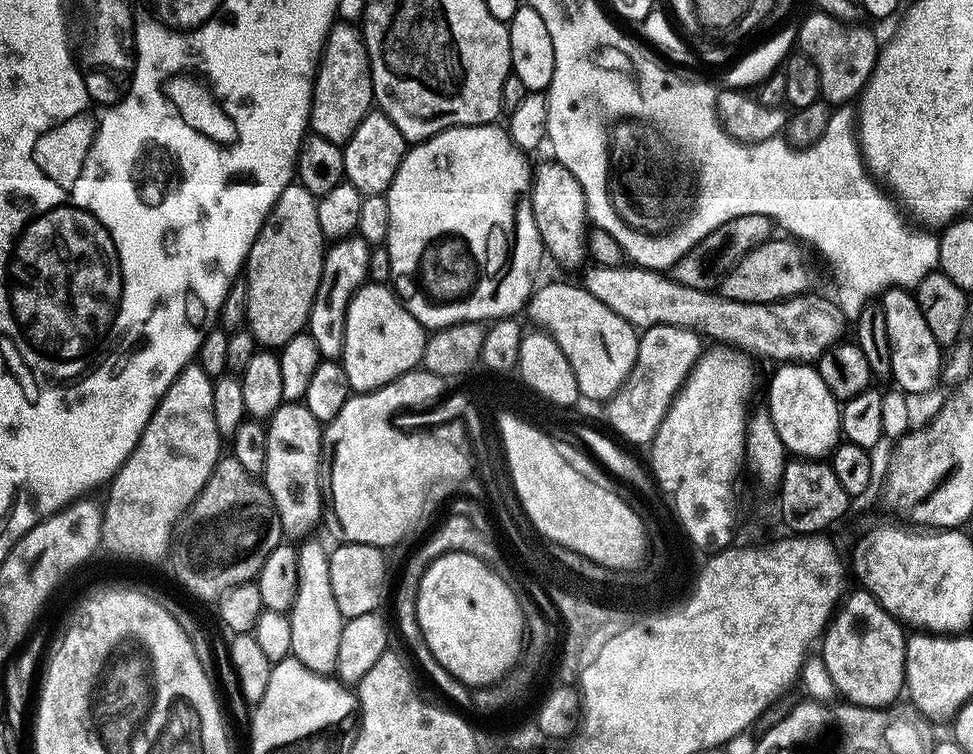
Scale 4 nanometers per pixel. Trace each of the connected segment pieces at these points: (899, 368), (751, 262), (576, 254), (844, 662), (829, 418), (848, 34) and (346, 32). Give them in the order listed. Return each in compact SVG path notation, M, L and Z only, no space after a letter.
M888 288L884 295L879 297L879 304L884 311L882 322L886 326L886 335L889 338L891 379L904 394L930 391L942 380L942 346L934 338L934 334L930 334L930 326L926 318L922 318L922 310L918 310L915 295L907 288Z
M773 238L746 253L720 281L719 295L734 302L772 304L775 300L788 300L791 296L807 293L808 268L804 265L803 254L800 253L801 245L791 239L783 239Z
M555 162L535 165L532 178L532 209L540 240L549 257L553 256L564 268L576 268L584 258L586 260L589 255L590 231L586 194L582 194L578 178L574 178L574 174L566 170L566 166Z
M849 591L837 607L823 637L822 657L826 670L833 678L837 693L847 703L863 708L886 708L897 703L905 691L904 663L906 662L906 632L900 621L895 620L879 602L868 592Z
M784 362L772 376L768 384L768 401L766 407L778 430L778 438L793 457L806 460L818 460L827 457L837 444L841 443L840 430L841 405L826 390L822 382L819 367L812 364L794 364Z
M812 10L812 13L798 24L799 39L798 48L803 55L818 66L818 82L820 83L821 97L832 106L848 106L853 103L863 92L870 74L874 70L877 58L880 57L881 41L876 41L876 36L868 28L862 28L860 24L843 24L838 18L828 16L819 10Z
M337 22L328 32L316 69L316 81L312 83L312 105L308 111L311 131L343 146L350 134L358 130L358 122L373 108L372 71L363 31L355 24Z

